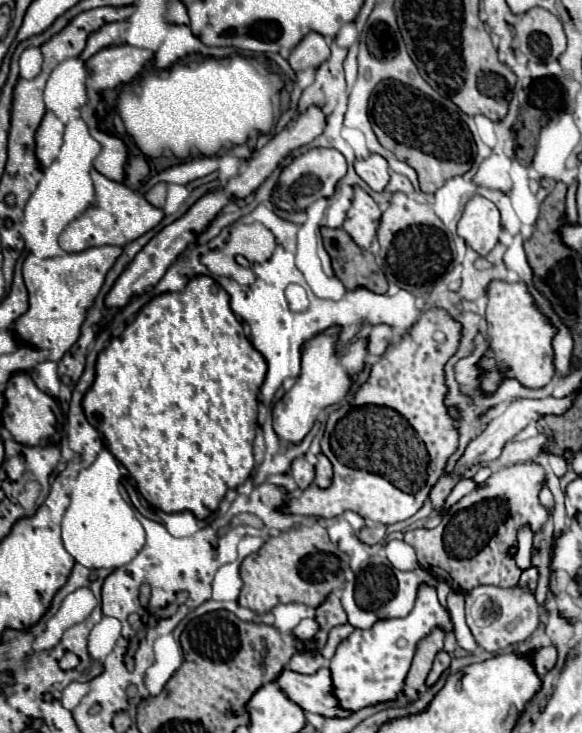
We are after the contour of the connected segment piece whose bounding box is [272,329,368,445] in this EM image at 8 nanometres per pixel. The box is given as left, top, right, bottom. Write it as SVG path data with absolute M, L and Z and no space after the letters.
M328 329L326 333L314 337L314 341L306 343L306 349L302 349L302 373L296 381L296 385L274 405L274 431L276 435L290 445L298 445L312 429L320 409L338 403L344 399L344 395L350 389L350 375L364 367L366 359L366 339L358 339L350 347L346 347L342 359L338 357L334 343L338 337L338 329Z

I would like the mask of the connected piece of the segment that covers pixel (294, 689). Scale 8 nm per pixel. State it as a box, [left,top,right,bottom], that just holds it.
[276,669,352,717]

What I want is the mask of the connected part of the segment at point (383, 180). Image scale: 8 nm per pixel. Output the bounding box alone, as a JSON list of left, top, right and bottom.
[354,155,390,191]

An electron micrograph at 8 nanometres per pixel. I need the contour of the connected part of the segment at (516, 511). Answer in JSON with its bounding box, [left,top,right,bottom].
[404,463,548,591]

